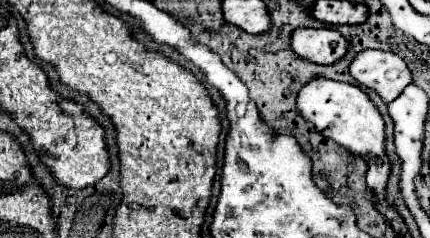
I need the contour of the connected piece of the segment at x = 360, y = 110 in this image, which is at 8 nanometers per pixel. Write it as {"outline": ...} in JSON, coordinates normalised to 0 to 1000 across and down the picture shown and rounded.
{"outline":[[[740,324],[740,332],[726,332],[716,357],[707,357],[698,374],[693,466],[698,466],[698,483],[712,508],[721,508],[726,525],[735,525],[735,542],[753,576],[777,584],[786,609],[805,618],[819,643],[865,651],[865,660],[851,660],[856,685],[860,685],[851,761],[874,803],[879,878],[888,895],[898,878],[907,878],[907,861],[898,845],[898,777],[902,777],[912,685],[898,660],[898,609],[893,609],[893,584],[898,584],[893,534],[898,534],[898,517],[893,517],[879,450],[860,424],[860,408],[833,357],[814,357],[814,349],[791,349],[791,340]]]}

